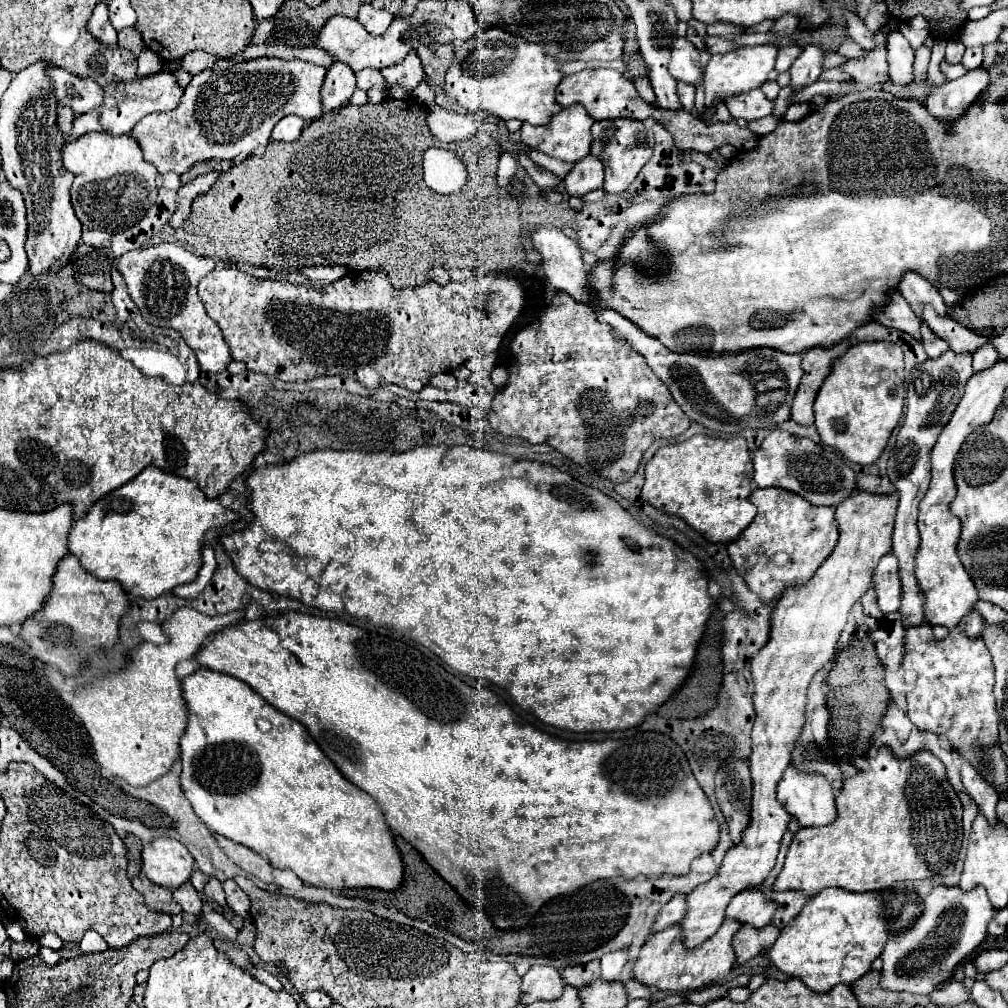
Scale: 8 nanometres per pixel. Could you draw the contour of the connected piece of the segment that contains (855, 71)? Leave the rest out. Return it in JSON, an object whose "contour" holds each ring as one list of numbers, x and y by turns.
{"contour":[[883,29,875,31,873,39,875,39,873,49,863,49,861,57,847,59,843,65,839,65,841,71,869,87,883,85,889,79,885,31]]}

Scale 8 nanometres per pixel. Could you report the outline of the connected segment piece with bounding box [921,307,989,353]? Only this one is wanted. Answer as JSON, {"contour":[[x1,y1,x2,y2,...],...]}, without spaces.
{"contour":[[925,307,921,317,925,319,925,323,929,325,929,329,933,333,937,333,941,339,945,339,949,343,949,349,955,353,975,353,975,349,979,349,979,345,987,345,987,341,989,341,989,337,979,335,979,333,959,325,949,315,939,317,931,307]]}

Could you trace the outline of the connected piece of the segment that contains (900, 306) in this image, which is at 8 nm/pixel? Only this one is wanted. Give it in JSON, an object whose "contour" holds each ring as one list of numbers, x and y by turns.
{"contour":[[893,291,891,303,887,307,883,307,881,311,877,311,873,317,875,317,875,321,879,321,885,327,893,327,893,329,909,333,915,339,921,339,921,335,919,335,921,321,913,313,911,305,907,305,907,301,903,301,903,295,899,291]]}

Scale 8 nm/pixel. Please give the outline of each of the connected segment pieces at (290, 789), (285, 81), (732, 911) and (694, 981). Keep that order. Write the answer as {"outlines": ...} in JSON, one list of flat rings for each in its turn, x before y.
{"outlines":[[[197,669,193,675,185,677,181,681,181,691,183,691,183,699,187,705,187,729,181,737,181,763,183,763,183,771,181,771,181,789,185,793,185,797,189,799,189,803,193,805,193,811,197,813,197,817,213,831,219,833,235,843,247,845,249,849,253,849,255,853,259,853,261,857,267,857,271,861,273,867,279,869,291,869,303,883,309,883,313,887,325,887,325,889,345,889,345,887,375,887,375,889,395,889,401,883,403,877,403,865,401,865,401,857,397,853,397,847,393,843,393,835,385,823,385,817,381,813,381,809,377,807,375,799,371,795,367,795,365,791,361,791,359,787,355,787,353,783,349,783,339,769,333,765,333,761,329,757,325,757,325,753,317,747,317,743,311,739,311,735,307,733,307,729,303,729,301,723,289,719,287,715,283,715,281,711,277,711,275,707,271,707,257,691,253,691,247,683,225,675,225,673,217,673,217,671,209,671,209,669]],[[217,59,213,67,191,79,177,109,143,117,133,127,131,137,139,141,143,159,153,163,161,175,169,171,181,175,193,163,205,159,239,161,269,143,279,119,287,115,297,115,305,121,319,119,323,115,321,85,325,75,325,67,299,59]],[[759,887,759,889,747,889,747,893,737,893,727,907,727,917,733,917,753,927,763,927,771,923,775,909,777,903,767,901,763,889]],[[723,921,719,927,719,933,715,937,709,937,703,941,703,945,697,945,695,949,687,949,683,945,683,929,681,925,671,925,671,929,663,929,659,933,653,933,641,947,639,957,633,965,633,975,645,985,653,985,661,991,691,991,707,985,709,981,723,977,729,973,729,969,735,963,735,951,731,947,733,935,739,931,741,925,735,925,735,921]]]}

